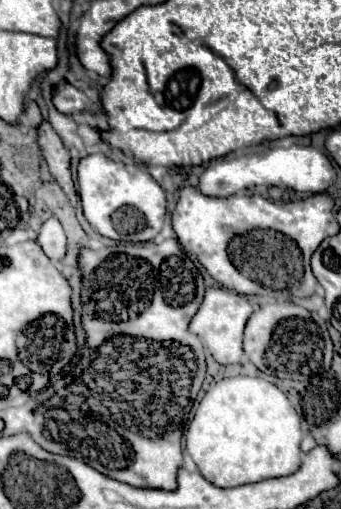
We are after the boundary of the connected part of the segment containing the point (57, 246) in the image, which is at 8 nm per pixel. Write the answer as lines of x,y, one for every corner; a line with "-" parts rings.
49,218
41,226
37,242
53,262
61,262
65,258
65,232
57,218

